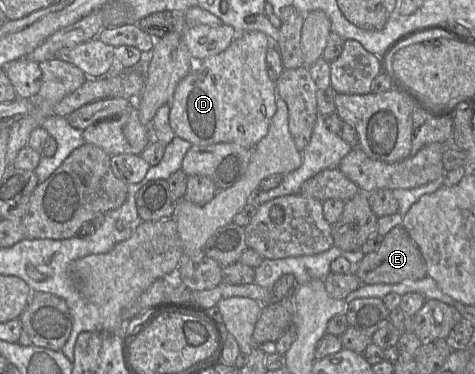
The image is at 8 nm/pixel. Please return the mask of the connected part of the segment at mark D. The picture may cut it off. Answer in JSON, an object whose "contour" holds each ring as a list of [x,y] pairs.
{"contour":[[[261,31],[236,33],[236,38],[226,50],[202,60],[201,65],[191,70],[177,85],[170,102],[169,121],[176,136],[192,145],[234,143],[254,149],[269,130],[270,121],[277,111],[275,82],[268,76],[266,54],[268,37]]]}

